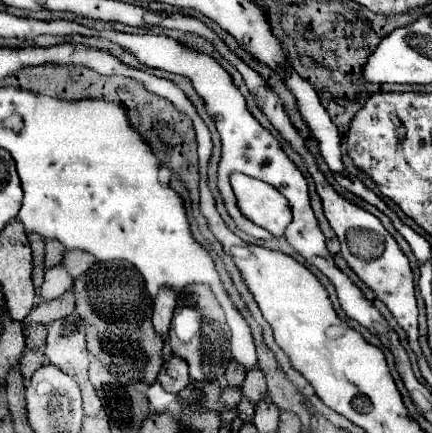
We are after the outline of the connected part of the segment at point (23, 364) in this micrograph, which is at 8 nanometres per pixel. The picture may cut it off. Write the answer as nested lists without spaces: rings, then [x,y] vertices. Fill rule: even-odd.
[[[24,351],[22,359],[20,359],[20,373],[24,379],[30,379],[34,375],[36,369],[40,369],[46,363],[46,357],[42,355],[42,351]]]

